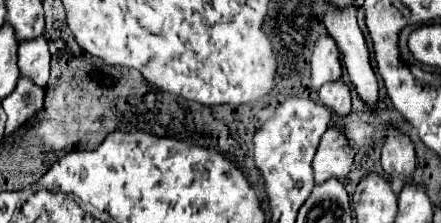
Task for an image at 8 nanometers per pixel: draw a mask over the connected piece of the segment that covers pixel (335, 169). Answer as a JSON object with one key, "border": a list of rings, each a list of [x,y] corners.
{"border":[[[328,128],[320,140],[320,146],[312,162],[314,182],[322,184],[330,178],[344,180],[350,172],[352,162],[354,162],[354,152],[348,146],[346,136],[338,128]]]}

